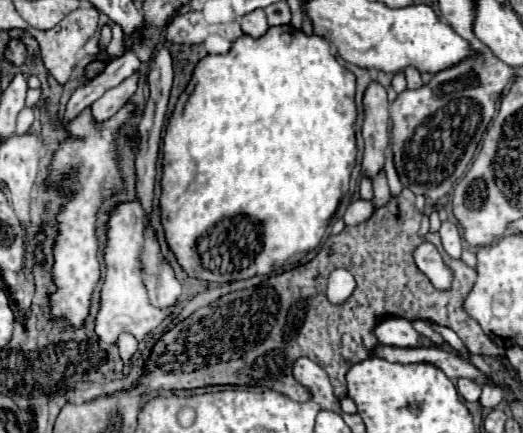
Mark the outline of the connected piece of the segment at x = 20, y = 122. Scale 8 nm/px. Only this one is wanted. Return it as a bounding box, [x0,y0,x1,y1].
[17,108,33,134]

